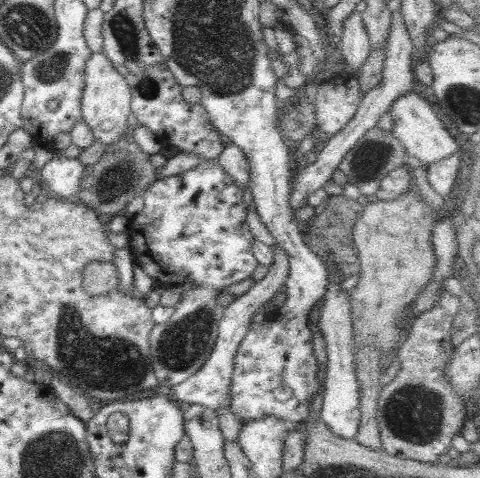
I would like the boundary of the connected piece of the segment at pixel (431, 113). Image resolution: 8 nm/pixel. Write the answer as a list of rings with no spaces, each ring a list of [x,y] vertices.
[[[410,91],[395,98],[387,112],[390,113],[394,123],[391,133],[402,143],[408,156],[415,156],[423,165],[427,166],[437,160],[458,154],[458,143],[455,138],[444,127],[432,105],[417,93]]]

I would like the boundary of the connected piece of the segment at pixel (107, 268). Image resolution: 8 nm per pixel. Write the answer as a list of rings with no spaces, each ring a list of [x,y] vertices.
[[[92,261],[83,270],[82,288],[91,296],[106,296],[119,288],[120,277],[114,263]]]

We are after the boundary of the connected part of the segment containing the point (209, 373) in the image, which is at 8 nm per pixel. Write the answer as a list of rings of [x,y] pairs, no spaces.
[[[276,247],[273,250],[273,263],[269,266],[268,273],[261,280],[257,280],[247,292],[235,299],[225,308],[223,317],[219,322],[219,333],[214,348],[202,368],[184,380],[184,383],[168,388],[166,393],[175,401],[188,404],[200,404],[214,412],[222,407],[232,408],[232,377],[234,374],[234,355],[240,346],[243,336],[248,332],[249,324],[252,322],[252,316],[258,310],[264,309],[265,304],[273,300],[273,297],[279,293],[289,275],[288,255],[283,248]]]

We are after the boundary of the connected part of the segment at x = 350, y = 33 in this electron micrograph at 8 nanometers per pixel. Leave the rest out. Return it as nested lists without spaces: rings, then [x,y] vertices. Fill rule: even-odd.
[[[354,10],[346,20],[343,20],[342,40],[340,40],[339,49],[345,59],[352,68],[352,76],[357,76],[364,61],[371,53],[372,46],[366,34],[366,28],[361,19],[361,13]]]

